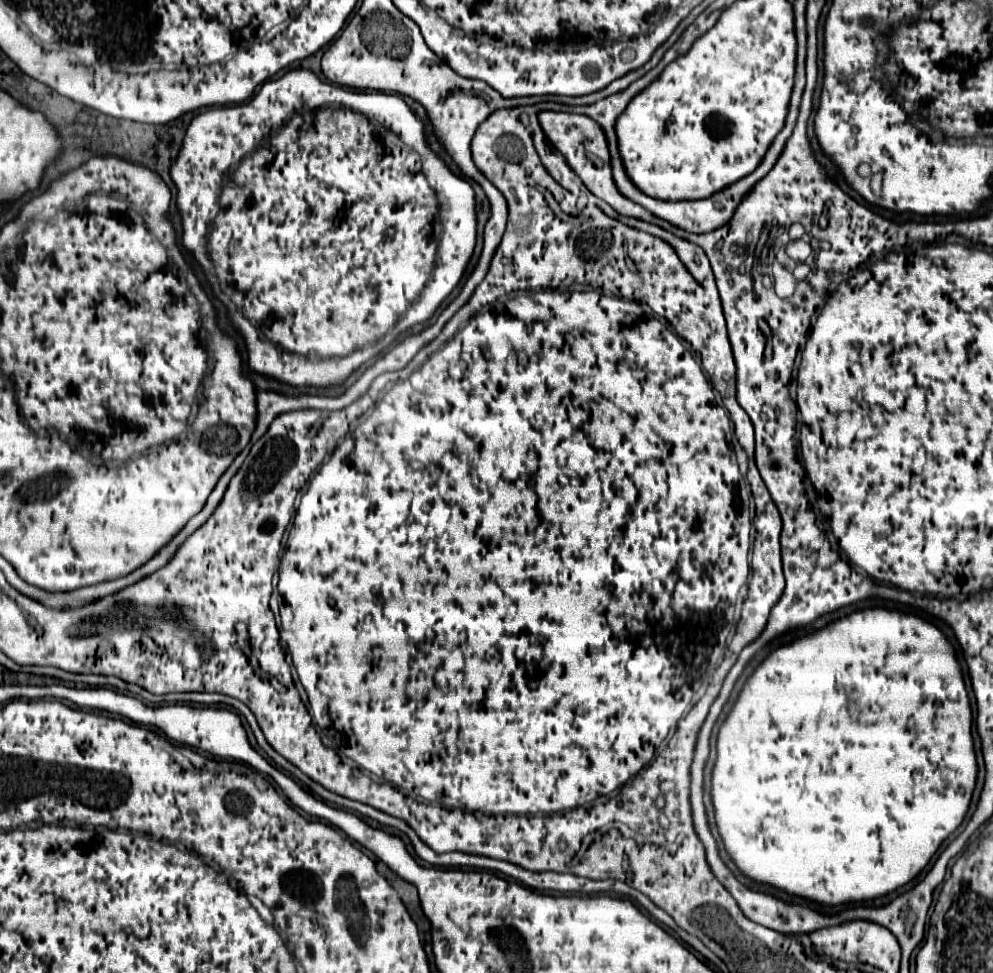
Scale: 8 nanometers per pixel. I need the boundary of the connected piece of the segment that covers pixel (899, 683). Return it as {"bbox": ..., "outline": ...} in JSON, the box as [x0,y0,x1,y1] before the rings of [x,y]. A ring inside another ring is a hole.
{"bbox":[711,608,977,906],"outline":[[[871,608],[855,612],[849,618],[837,620],[805,638],[777,648],[747,680],[717,736],[717,762],[713,768],[711,798],[719,834],[729,856],[747,878],[827,906],[879,898],[907,884],[927,866],[941,842],[963,822],[967,814],[977,780],[971,720],[971,704],[953,646],[933,624],[919,616],[887,608]]]}

